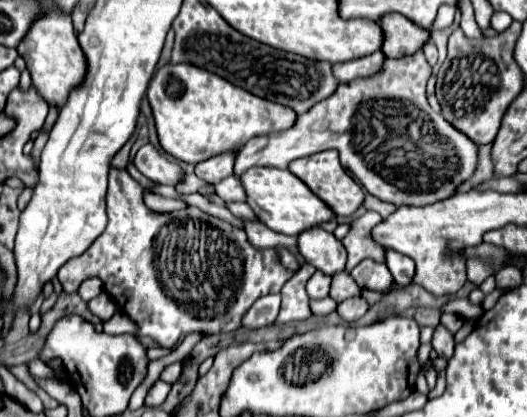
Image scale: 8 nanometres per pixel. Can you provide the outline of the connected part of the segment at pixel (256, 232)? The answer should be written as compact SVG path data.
M245 221L245 233L249 237L249 243L255 249L273 249L279 245L279 247L285 247L287 251L291 251L299 265L305 265L305 261L297 255L297 237L269 231L269 227L265 227L263 223L251 223L251 221Z

